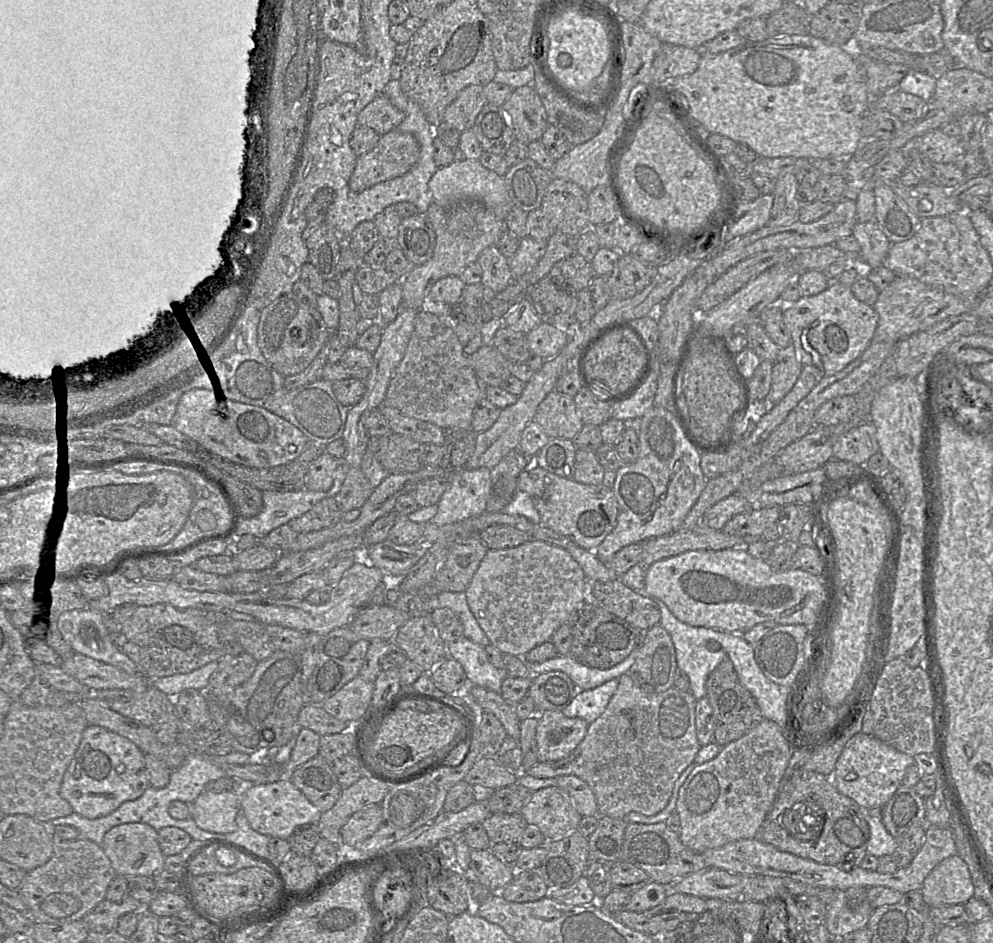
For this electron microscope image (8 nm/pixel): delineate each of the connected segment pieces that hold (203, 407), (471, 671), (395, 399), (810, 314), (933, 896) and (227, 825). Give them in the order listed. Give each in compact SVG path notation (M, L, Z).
M193 389L182 396L171 426L196 441L207 455L256 469L289 463L309 443L297 427L280 416L240 402L207 399L202 389Z
M461 636L446 644L446 649L448 656L461 664L469 685L480 686L500 694L506 674L488 661L484 647Z
M451 324L432 338L423 338L416 333L408 342L405 355L393 372L385 394L384 404L401 414L418 420L430 422L442 429L470 429L472 413L483 395L483 384L477 378L469 356L462 349Z
M831 281L827 289L816 295L801 296L794 303L782 306L783 321L790 332L798 361L804 366L812 366L824 377L843 370L867 349L879 321L879 316L873 306L858 300L851 288L839 281Z
M958 854L943 859L925 877L921 894L930 907L966 903L974 893L967 864Z
M204 790L189 807L190 817L202 830L226 834L237 829L239 794L234 791Z

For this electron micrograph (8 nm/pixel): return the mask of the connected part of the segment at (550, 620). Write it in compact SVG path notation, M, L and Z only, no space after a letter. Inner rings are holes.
M532 539L514 547L488 549L469 582L465 595L471 612L490 644L502 654L523 657L535 646L550 641L557 628L570 621L583 603L585 581L584 572L566 549Z

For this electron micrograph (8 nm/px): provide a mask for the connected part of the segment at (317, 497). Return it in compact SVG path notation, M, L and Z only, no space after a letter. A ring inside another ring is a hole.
M343 462L339 463L334 472L333 484L327 491L313 491L306 488L286 492L271 490L262 491L263 505L261 511L253 517L242 517L237 526L235 538L244 534L252 534L254 537L256 537L257 540L261 540L273 529L287 524L292 519L297 518L309 511L322 499L335 497L340 491L341 486L345 480L347 468L348 467Z

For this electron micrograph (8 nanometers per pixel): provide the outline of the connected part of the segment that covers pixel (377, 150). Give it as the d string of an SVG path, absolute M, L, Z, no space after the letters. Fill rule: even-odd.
M392 129L381 135L377 144L370 151L357 158L349 179L349 188L354 192L362 192L375 184L401 176L415 166L419 154L419 143L412 134Z

